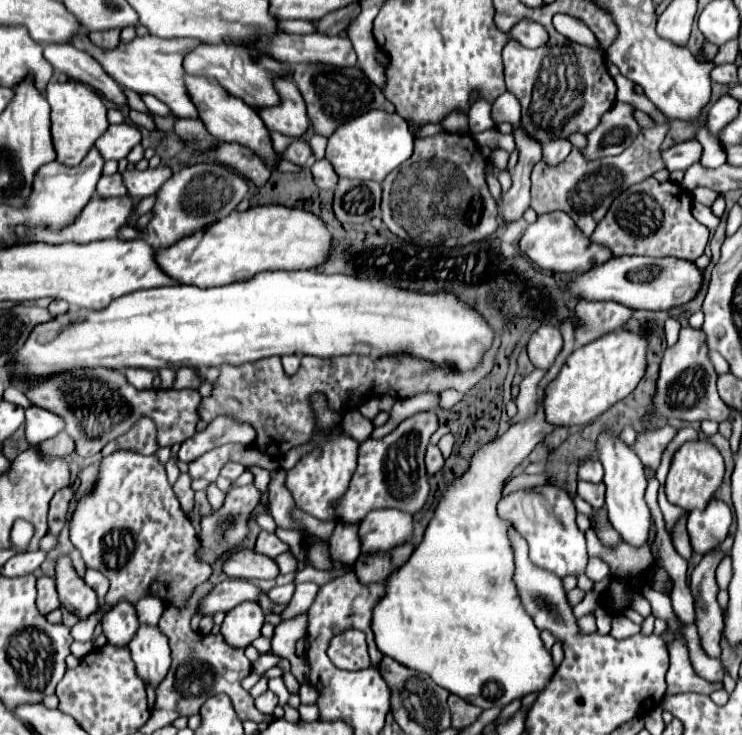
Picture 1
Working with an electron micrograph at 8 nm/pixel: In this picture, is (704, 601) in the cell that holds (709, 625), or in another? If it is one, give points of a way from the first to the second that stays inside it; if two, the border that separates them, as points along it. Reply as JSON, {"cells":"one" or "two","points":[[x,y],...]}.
{"cells":"one","points":[[701,614]]}

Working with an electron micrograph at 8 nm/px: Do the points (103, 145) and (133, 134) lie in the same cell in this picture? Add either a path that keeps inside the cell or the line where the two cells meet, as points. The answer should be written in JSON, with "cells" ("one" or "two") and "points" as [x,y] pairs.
{"cells":"one","points":[[132,134]]}

